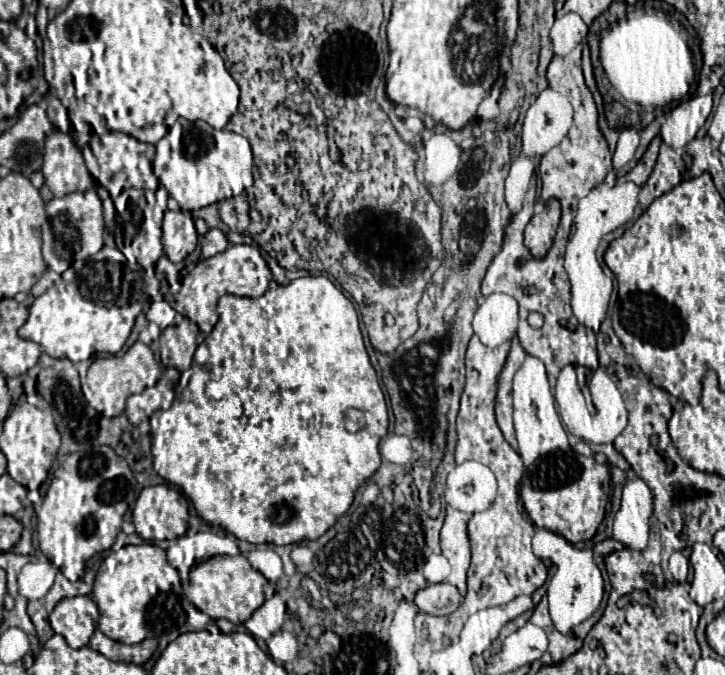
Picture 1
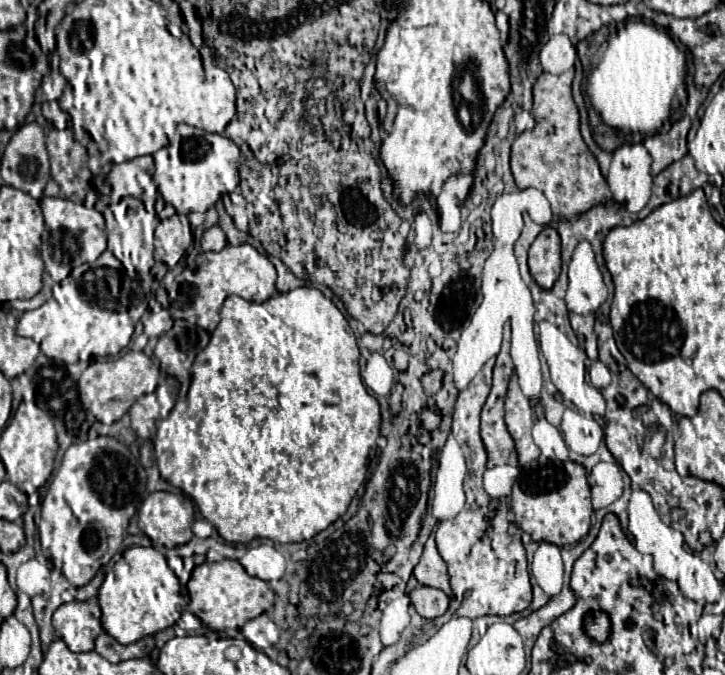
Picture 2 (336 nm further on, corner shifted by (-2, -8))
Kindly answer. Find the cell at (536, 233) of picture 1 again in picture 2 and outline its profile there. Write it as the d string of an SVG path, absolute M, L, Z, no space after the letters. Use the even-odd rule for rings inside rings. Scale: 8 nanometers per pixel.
M546 226L528 250L530 274L542 288L552 288L560 274L560 236L552 226Z

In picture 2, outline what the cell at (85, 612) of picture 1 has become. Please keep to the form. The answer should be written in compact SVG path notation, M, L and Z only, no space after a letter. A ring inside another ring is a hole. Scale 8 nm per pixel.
M68 602L52 616L54 630L72 652L94 650L94 640L102 632L100 606L96 602Z

